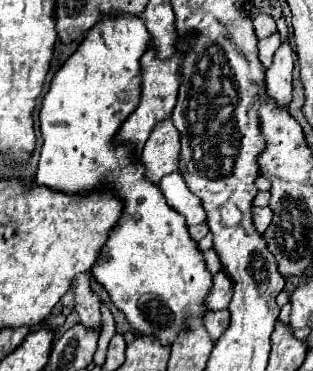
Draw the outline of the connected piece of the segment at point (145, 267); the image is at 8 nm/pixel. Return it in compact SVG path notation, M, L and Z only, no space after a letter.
M102 17L102 21L92 27L86 39L80 43L78 51L58 69L52 79L50 91L46 93L40 109L42 127L42 153L36 173L36 183L52 191L66 195L86 195L100 189L110 189L122 201L122 217L112 227L108 241L100 249L100 255L92 267L96 281L108 291L110 301L126 315L128 323L138 333L152 333L160 343L174 343L178 331L184 329L186 315L202 315L204 297L212 287L212 275L206 269L202 251L190 239L184 217L168 207L158 185L146 179L146 167L136 157L132 143L116 143L116 133L126 121L126 117L138 107L140 101L140 57L148 49L150 35L140 17Z

